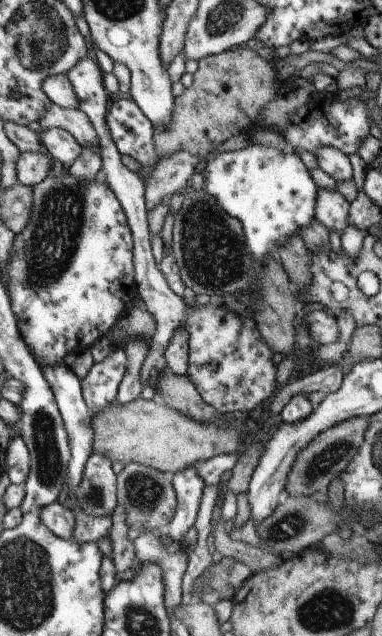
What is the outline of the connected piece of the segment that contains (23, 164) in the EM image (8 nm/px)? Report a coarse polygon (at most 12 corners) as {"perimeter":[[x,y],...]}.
{"perimeter":[[42,152],[20,153],[18,182],[28,187],[42,183],[55,169]]}

